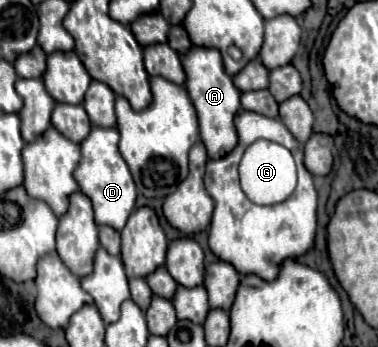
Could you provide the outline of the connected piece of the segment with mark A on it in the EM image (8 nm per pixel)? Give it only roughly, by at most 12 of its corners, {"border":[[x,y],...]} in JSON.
{"border":[[192,46],[186,90],[210,158],[238,144],[240,90],[222,54]]}

